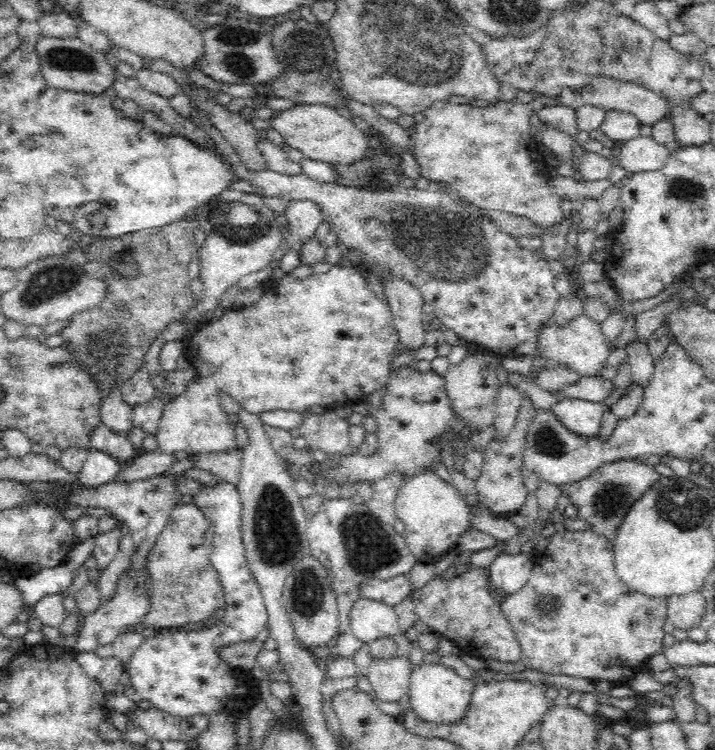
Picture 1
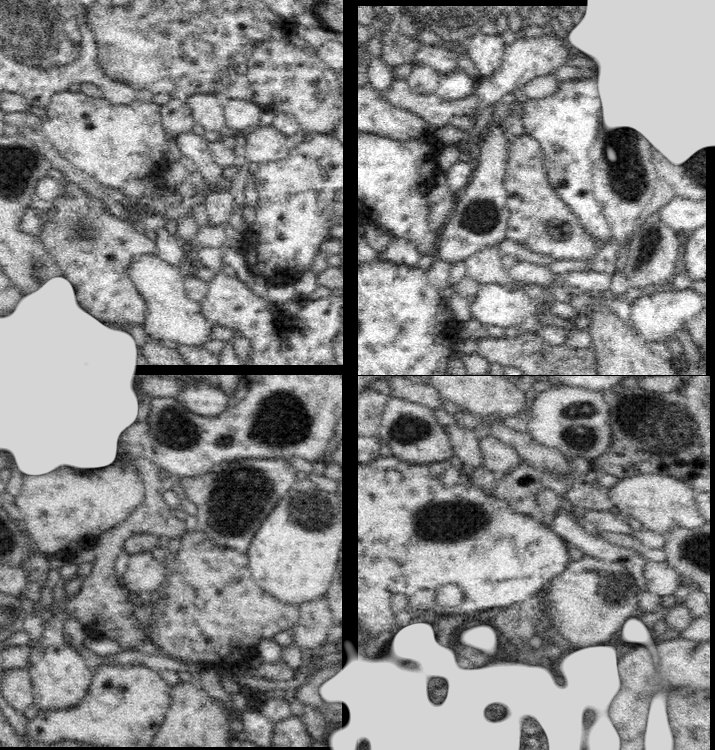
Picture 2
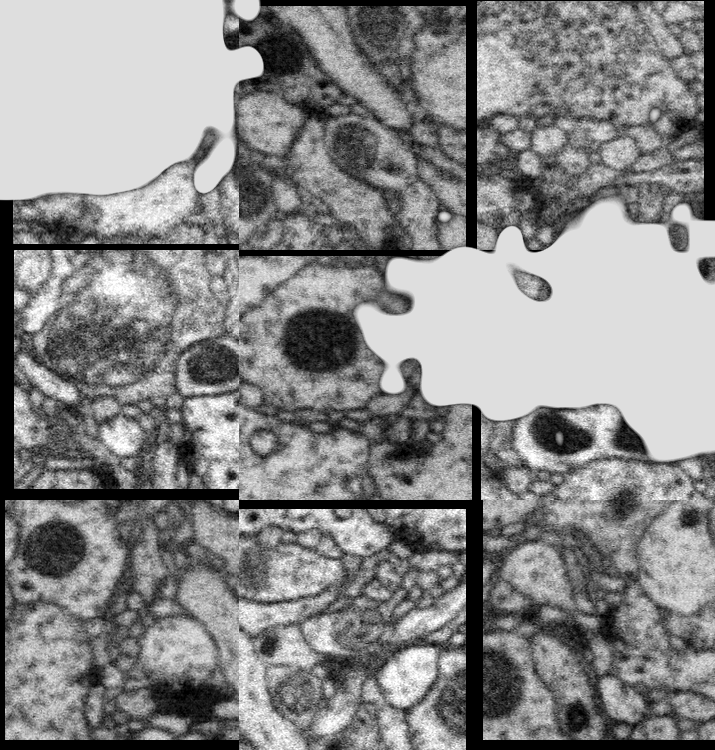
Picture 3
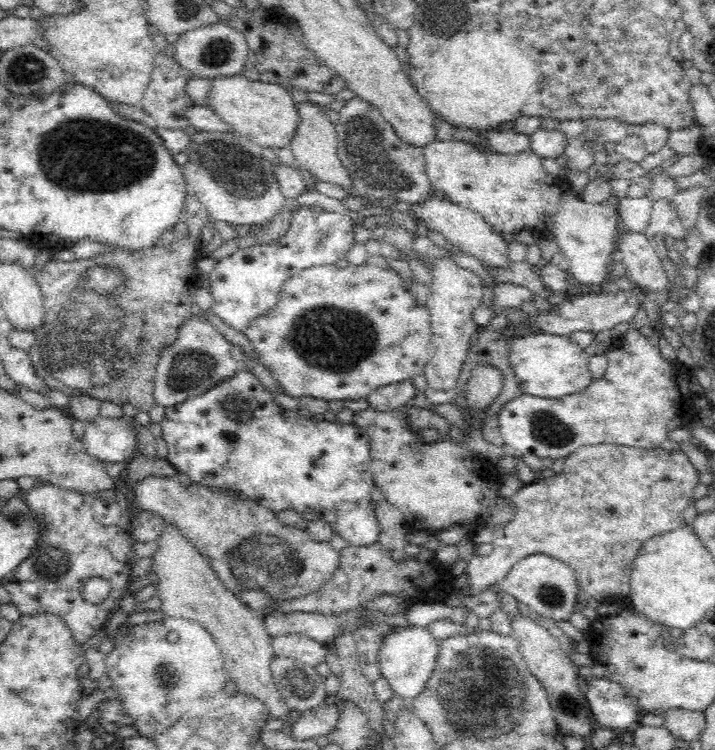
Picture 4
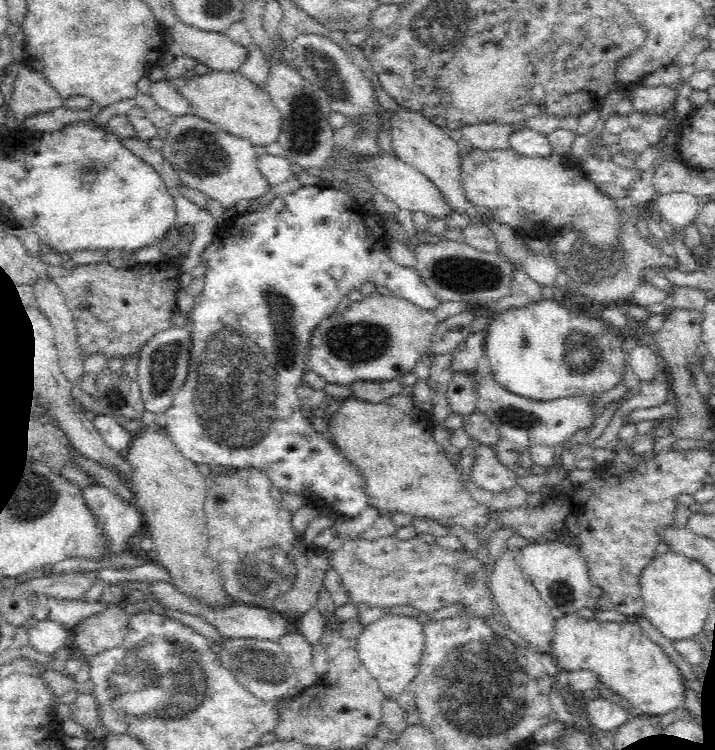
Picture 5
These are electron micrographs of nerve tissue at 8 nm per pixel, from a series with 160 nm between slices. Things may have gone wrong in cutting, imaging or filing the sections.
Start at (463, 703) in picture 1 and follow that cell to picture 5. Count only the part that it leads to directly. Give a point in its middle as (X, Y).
(391, 649)

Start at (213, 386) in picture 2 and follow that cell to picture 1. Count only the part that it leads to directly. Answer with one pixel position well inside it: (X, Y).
(583, 418)

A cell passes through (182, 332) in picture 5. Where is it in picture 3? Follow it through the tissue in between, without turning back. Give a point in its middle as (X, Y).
(215, 367)

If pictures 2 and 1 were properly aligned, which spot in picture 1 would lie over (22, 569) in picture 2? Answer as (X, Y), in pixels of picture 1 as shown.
(396, 573)

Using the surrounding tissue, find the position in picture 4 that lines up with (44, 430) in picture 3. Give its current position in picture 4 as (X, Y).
(30, 441)

